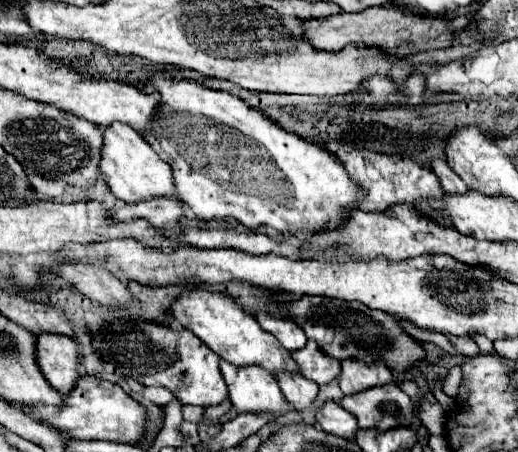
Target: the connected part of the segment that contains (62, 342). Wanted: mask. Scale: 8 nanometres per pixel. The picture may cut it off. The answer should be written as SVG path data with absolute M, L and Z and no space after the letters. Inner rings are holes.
M39 334L37 358L45 378L63 396L67 396L75 388L75 384L83 378L83 374L79 372L77 342L67 336Z

